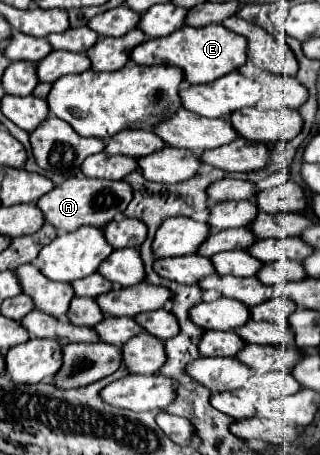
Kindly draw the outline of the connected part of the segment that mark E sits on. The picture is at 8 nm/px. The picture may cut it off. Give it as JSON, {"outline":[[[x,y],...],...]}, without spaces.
{"outline":[[[223,25],[207,27],[183,27],[167,37],[147,39],[131,51],[131,59],[137,65],[173,65],[185,71],[185,79],[191,85],[211,83],[223,75],[229,75],[247,61],[247,39],[229,31]]]}

